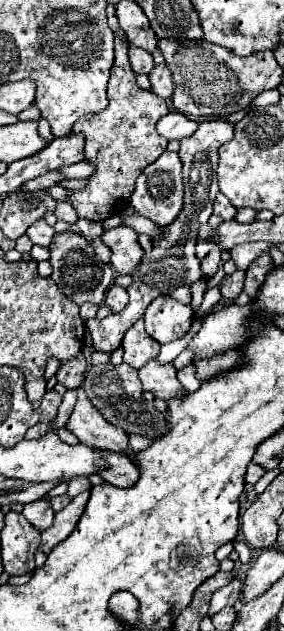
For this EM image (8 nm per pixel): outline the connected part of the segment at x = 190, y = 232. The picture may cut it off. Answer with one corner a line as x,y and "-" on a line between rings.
205,118
199,122
199,128
193,136
181,140
181,150
179,158
183,162
183,178
185,178
185,206
173,226
167,226
165,238
157,238
153,242
153,250
143,256
141,266
133,272
133,284
127,288
129,290
129,304
125,310
111,314
103,320
91,318
85,322
91,338
93,338
93,348
99,352
115,352
121,346
123,334
145,314
147,304
153,302
157,296
167,296
175,288
193,284
201,278
201,268
199,260
195,256
195,238
197,230
201,224
209,220
213,214
213,200
219,192
217,188
217,148
233,138
233,124
227,118

